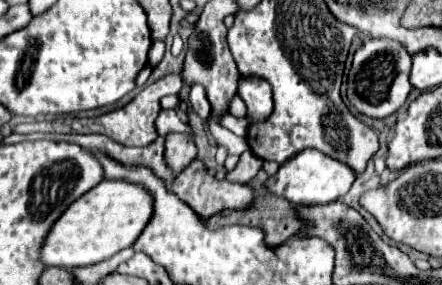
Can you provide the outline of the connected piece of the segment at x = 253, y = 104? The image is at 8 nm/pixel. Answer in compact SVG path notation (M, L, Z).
M242 77L238 95L248 107L248 121L264 121L272 113L272 87L260 77Z

